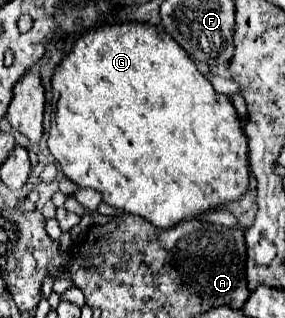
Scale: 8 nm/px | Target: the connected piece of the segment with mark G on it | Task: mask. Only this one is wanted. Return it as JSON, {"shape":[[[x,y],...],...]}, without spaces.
{"shape":[[[116,23],[84,33],[52,77],[56,117],[48,147],[62,173],[80,187],[92,187],[114,209],[140,215],[158,229],[170,229],[202,213],[240,201],[248,191],[248,139],[232,101],[216,93],[168,33],[144,23]]]}

